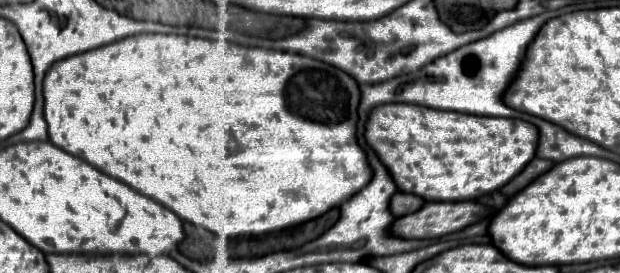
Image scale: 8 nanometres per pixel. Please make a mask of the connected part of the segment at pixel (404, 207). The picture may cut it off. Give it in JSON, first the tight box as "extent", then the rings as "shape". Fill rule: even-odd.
{"extent":[390,192,424,218],"shape":[[[396,192],[392,198],[390,198],[390,210],[396,218],[404,216],[404,214],[412,214],[416,212],[420,206],[424,204],[422,198],[416,198],[414,194],[404,194],[404,192]]]}

